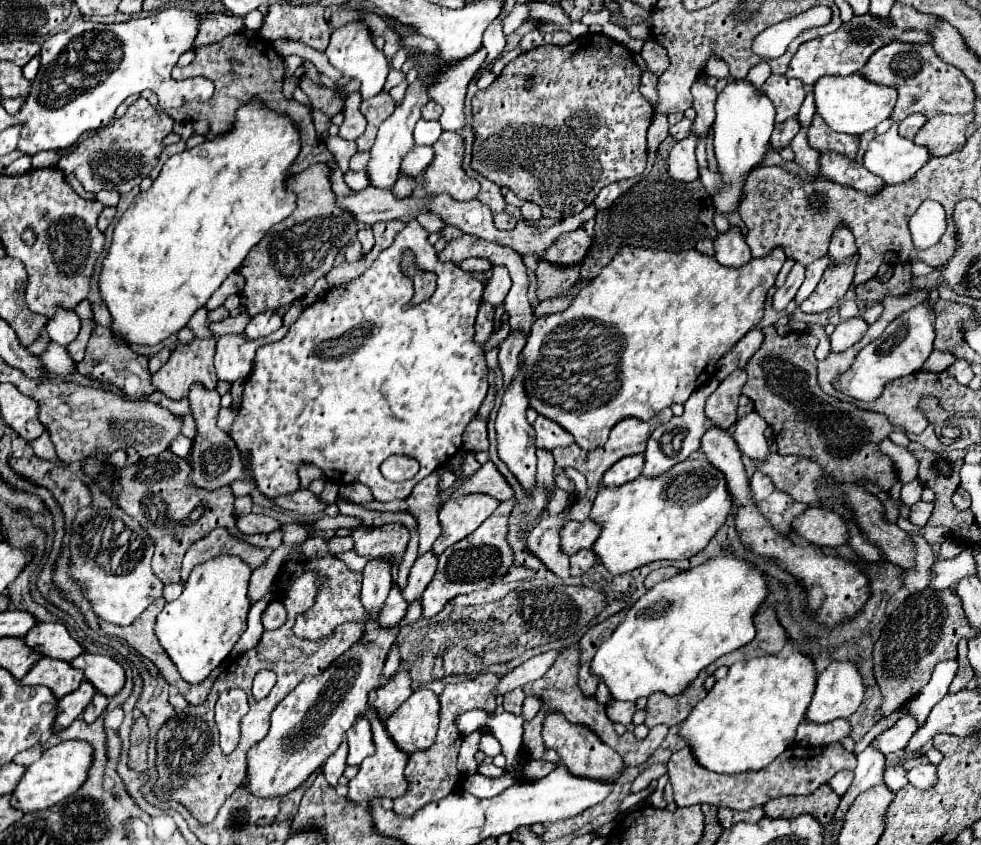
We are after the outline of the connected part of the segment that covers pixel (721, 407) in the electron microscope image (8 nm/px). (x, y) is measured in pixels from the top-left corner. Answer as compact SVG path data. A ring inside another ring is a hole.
M735 371L707 399L705 413L715 427L729 429L737 421L735 409L737 409L737 401L739 401L745 381L747 381L745 371Z

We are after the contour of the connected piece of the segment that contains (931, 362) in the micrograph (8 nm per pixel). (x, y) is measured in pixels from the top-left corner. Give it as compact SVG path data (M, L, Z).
M933 351L931 357L929 357L929 359L925 361L925 365L923 365L923 371L935 371L935 373L941 373L941 371L945 371L953 361L955 361L955 355L953 355L953 353Z

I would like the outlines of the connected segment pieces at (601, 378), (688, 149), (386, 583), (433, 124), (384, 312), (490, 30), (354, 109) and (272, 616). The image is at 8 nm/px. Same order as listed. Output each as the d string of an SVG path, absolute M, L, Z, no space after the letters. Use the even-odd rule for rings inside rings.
M623 247L623 249L619 249L615 253L615 257L611 259L611 263L607 267L603 267L603 271L591 281L591 285L583 287L577 293L577 297L571 301L571 305L565 311L553 313L549 317L541 317L533 323L531 335L529 335L527 345L521 353L521 367L525 369L525 389L527 389L527 397L529 397L529 407L535 409L539 415L549 417L551 421L559 423L563 429L569 429L569 433L575 437L575 443L581 449L593 451L607 441L609 431L623 417L635 417L635 419L647 421L653 415L657 415L661 409L671 407L673 403L685 403L689 399L689 395L695 389L699 389L699 385L707 383L715 375L717 361L747 331L751 331L761 321L767 291L773 287L775 277L779 273L779 269L783 267L783 263L785 263L785 253L781 249L775 249L771 255L767 255L763 259L753 259L747 265L743 265L741 269L723 267L715 261L715 257L701 255L695 249L679 251L679 253L669 253L669 251L661 251L661 249L645 249L645 247Z
M689 135L687 139L679 141L667 159L667 173L675 181L691 183L699 177L697 171L697 159L695 159L695 145L697 145L697 135Z
M369 561L363 569L363 589L361 601L371 621L377 621L379 609L387 599L391 589L391 563L389 561Z
M419 119L415 125L415 145L433 145L441 135L439 121L423 121Z
M409 219L405 229L397 235L395 243L385 249L377 259L375 263L363 273L359 275L357 279L349 281L347 285L341 285L341 287L335 287L331 291L327 291L325 297L321 297L317 303L313 303L311 307L307 307L301 317L291 325L289 333L275 341L275 343L267 343L267 345L261 345L257 349L257 355L255 355L255 369L251 371L251 375L247 377L245 381L245 391L243 391L243 401L241 401L241 407L233 419L233 425L229 427L227 435L235 441L237 449L241 451L243 459L249 463L249 469L251 469L251 477L257 485L257 489L267 495L267 497L279 497L279 495L287 495L287 493L295 493L299 489L299 475L297 475L297 469L301 463L311 463L311 465L317 465L319 469L325 471L327 479L329 481L335 481L335 483L363 483L371 489L371 495L375 501L393 501L393 499L407 499L411 495L411 489L421 481L425 479L429 473L433 473L435 469L439 469L441 465L445 465L459 449L461 449L461 435L463 435L463 429L469 425L469 421L477 415L481 403L483 403L483 397L487 395L487 389L489 389L489 383L487 383L487 365L485 365L485 353L483 349L473 341L473 335L475 335L475 317L477 317L477 309L481 305L481 295L483 295L483 283L477 281L473 275L461 271L457 265L453 263L441 263L437 259L437 253L433 249L433 245L427 241L429 233L419 225L417 219ZM403 251L411 251L413 257L415 257L415 267L421 269L421 271L431 271L437 275L437 289L433 293L431 299L415 305L415 307L407 307L407 303L411 301L413 297L413 281L402 272L401 269L401 256ZM389 455L407 455L407 457L413 457L419 461L421 469L419 473L409 479L409 481L401 481L401 483L391 483L387 481L379 467L381 463L389 457Z
M501 17L497 21L491 23L491 27L487 27L485 35L483 35L483 45L487 49L487 57L485 63L488 65L493 63L505 49L505 35L501 33Z
M353 91L347 97L347 101L345 101L345 121L339 127L339 137L343 137L343 139L357 139L365 131L367 121L359 113L359 103L361 103L359 91Z
M273 601L262 615L262 624L265 631L275 630L285 621L285 607L281 601Z

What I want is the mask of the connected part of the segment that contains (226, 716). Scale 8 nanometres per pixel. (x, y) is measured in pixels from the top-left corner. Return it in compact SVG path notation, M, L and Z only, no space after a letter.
M229 689L215 703L215 721L221 733L219 745L225 755L229 755L239 743L239 721L247 709L249 705L243 689Z

